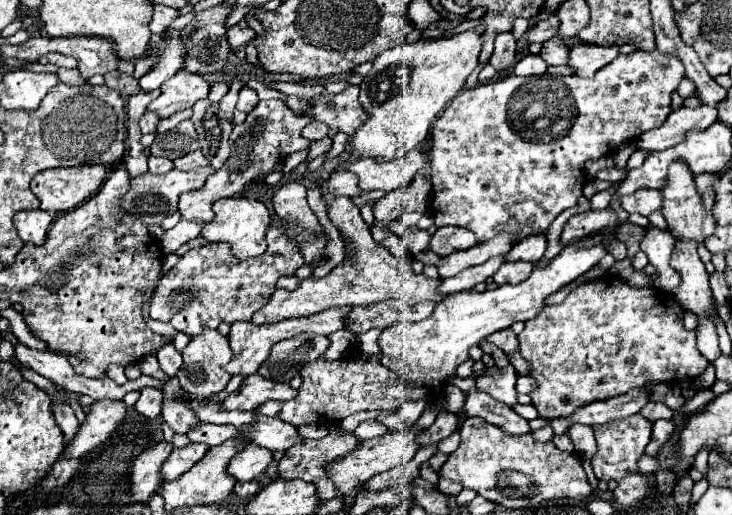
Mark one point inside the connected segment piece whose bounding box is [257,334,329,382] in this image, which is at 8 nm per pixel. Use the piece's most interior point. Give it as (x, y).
(286, 359)

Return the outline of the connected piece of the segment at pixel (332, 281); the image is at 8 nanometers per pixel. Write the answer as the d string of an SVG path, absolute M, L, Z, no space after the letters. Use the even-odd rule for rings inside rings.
M345 196L335 198L329 204L327 212L329 212L331 222L337 226L337 230L345 236L345 240L349 240L349 242L345 242L345 252L349 254L349 258L345 258L339 266L335 266L323 278L309 276L309 278L301 280L297 290L291 290L291 292L289 290L275 290L273 296L269 298L269 302L253 314L251 322L273 324L273 322L287 320L287 318L317 314L321 310L335 308L335 306L345 306L345 304L369 306L369 304L383 302L389 298L401 298L407 304L417 304L423 300L435 300L435 302L443 300L443 296L439 296L435 292L439 280L429 280L423 274L413 274L411 264L407 264L405 260L393 258L389 254L389 250L385 250L383 246L373 242L369 226L361 218L359 208L353 204L351 198L345 198Z

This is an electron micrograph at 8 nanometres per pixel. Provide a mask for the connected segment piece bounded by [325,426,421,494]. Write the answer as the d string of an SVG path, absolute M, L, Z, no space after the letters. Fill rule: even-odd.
M411 426L411 428L405 428L405 430L401 430L401 432L387 432L387 434L383 434L383 436L371 438L371 440L361 440L359 446L357 446L353 452L349 452L349 454L345 454L345 456L333 460L333 462L327 462L327 464L325 464L325 472L327 472L329 478L335 482L337 490L339 490L341 494L349 494L357 484L367 482L367 480L373 478L375 474L381 474L381 472L385 472L385 470L391 470L391 468L395 468L395 466L399 466L399 464L407 464L407 462L415 456L415 452L417 452L415 436L419 434L419 430L421 430L421 428Z

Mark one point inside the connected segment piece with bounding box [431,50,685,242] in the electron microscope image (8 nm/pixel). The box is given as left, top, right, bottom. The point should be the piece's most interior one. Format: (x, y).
(548, 126)

